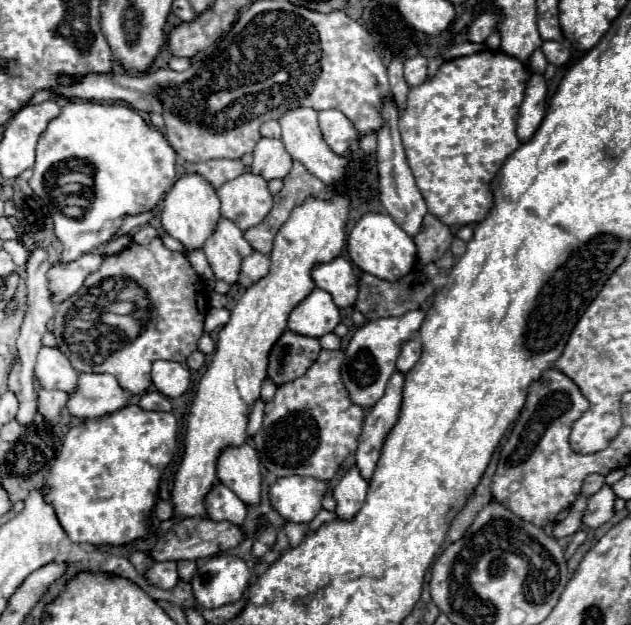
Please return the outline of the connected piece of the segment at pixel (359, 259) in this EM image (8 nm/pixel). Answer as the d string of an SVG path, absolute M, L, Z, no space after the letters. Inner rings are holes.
M370 212L364 214L350 232L348 254L360 270L382 280L400 280L416 262L416 244L406 232L402 232L402 228L398 228L398 224L388 214Z

